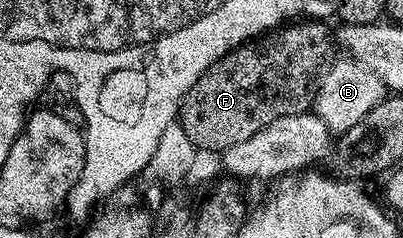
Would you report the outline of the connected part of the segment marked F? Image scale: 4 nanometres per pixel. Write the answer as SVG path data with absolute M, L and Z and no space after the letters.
M297 20L292 24L282 24L260 38L236 46L230 54L213 62L181 99L179 123L196 149L201 152L224 152L231 148L231 144L239 144L255 136L259 128L267 128L267 124L271 124L271 120L279 120L279 116L306 113L321 87L321 79L335 61L335 38L325 25L321 20Z

